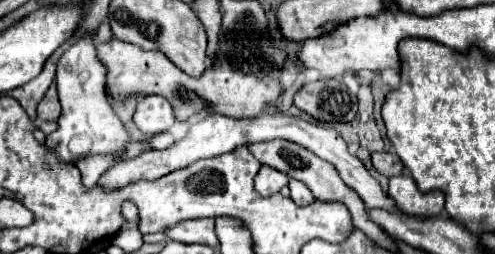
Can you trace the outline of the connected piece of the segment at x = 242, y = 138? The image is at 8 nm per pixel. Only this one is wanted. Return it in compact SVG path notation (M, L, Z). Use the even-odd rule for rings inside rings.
M212 113L206 119L190 125L186 137L182 141L176 141L176 145L172 145L170 149L166 149L166 151L144 151L134 159L120 161L120 163L108 167L106 173L102 173L102 177L98 179L98 187L102 187L104 191L116 191L116 189L122 189L124 185L134 183L134 181L142 181L142 179L156 181L156 179L172 173L172 171L184 169L184 167L188 167L188 165L192 165L200 159L216 157L216 155L222 155L222 153L230 153L232 149L242 147L242 145L264 143L264 141L272 141L272 139L286 139L286 141L298 143L298 145L306 147L308 151L320 155L324 161L332 163L338 169L340 177L346 181L346 185L352 187L362 197L362 201L366 203L368 209L380 207L380 209L398 211L392 205L392 201L388 201L380 183L372 181L370 173L364 169L360 159L348 151L344 139L336 133L336 129L314 125L314 123L308 123L308 121L302 121L302 119L294 119L290 115L260 115L260 117L246 117L246 119L232 119L232 117L226 117L226 115Z

